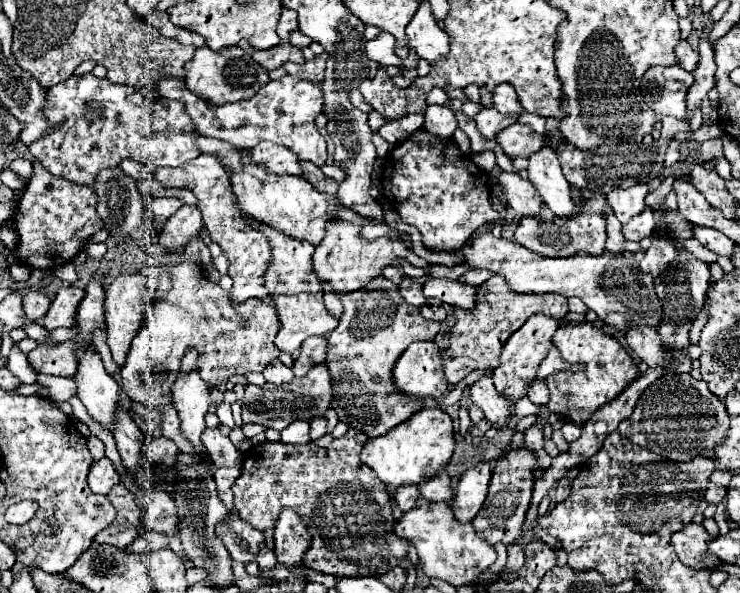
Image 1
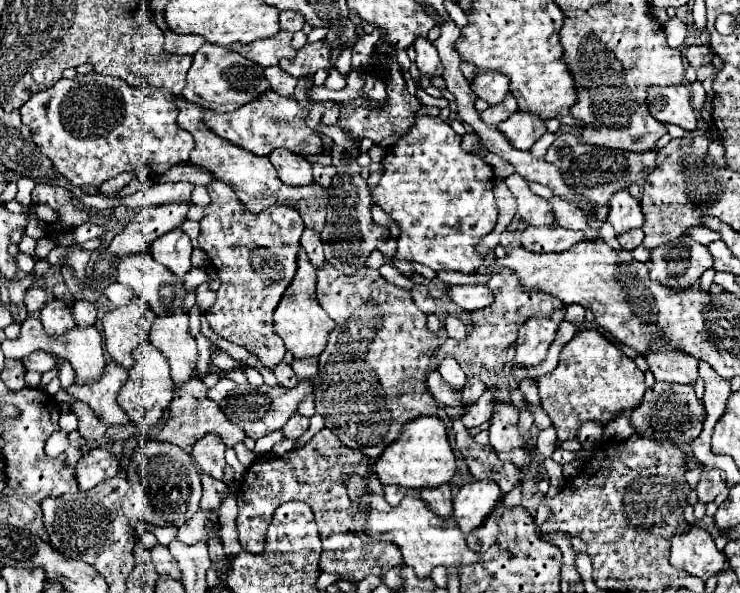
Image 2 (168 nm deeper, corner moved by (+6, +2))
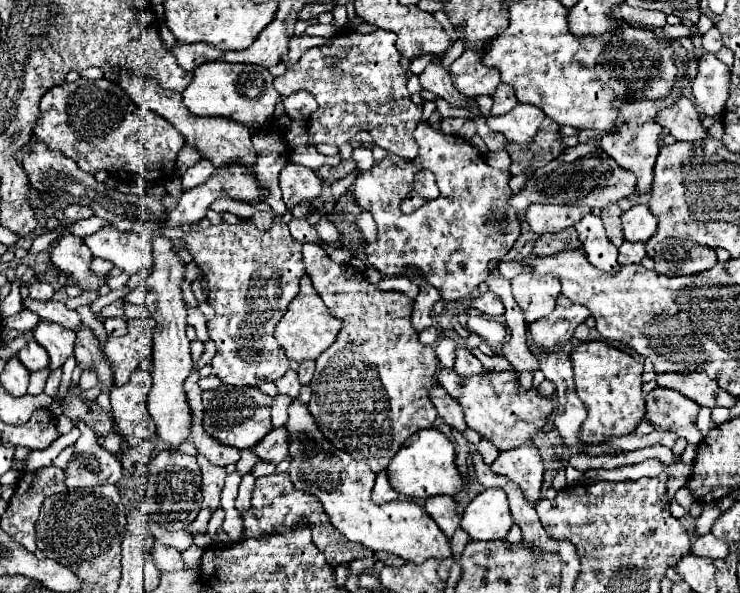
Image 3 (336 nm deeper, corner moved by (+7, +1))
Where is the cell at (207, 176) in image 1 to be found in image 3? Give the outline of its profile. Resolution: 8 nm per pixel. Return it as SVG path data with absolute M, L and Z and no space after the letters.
M249 219L237 225L211 225L203 229L199 235L183 235L193 261L203 271L209 287L209 305L215 309L215 317L207 323L209 337L217 345L217 353L213 357L213 375L219 377L227 385L257 385L263 379L275 381L289 369L289 359L283 353L283 347L275 341L273 329L287 311L289 301L299 293L299 281L305 275L303 259L301 259L301 243L295 241L285 223L273 223L267 231L257 229L249 223Z

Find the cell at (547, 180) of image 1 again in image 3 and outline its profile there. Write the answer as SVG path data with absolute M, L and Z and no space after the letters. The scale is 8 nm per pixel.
M585 215L579 223L575 223L575 231L579 233L579 241L583 243L583 251L591 265L595 265L601 271L619 269L617 247L609 243L599 217Z

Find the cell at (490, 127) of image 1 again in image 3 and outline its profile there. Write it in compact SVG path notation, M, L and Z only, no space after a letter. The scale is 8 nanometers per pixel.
M501 83L497 87L497 91L493 93L493 109L491 109L491 115L505 115L509 113L513 107L517 105L517 97L513 93L513 89L505 83Z

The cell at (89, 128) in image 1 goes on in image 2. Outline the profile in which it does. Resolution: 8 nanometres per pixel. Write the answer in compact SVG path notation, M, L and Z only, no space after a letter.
M96 72L78 74L74 80L60 80L52 88L34 94L20 108L22 122L32 130L32 140L40 146L40 152L46 154L58 172L72 182L74 186L92 184L100 186L108 178L114 178L122 172L148 170L152 174L162 174L176 164L186 164L194 140L186 130L180 130L176 124L176 106L168 90L162 88L134 88L124 80L114 76L102 76Z

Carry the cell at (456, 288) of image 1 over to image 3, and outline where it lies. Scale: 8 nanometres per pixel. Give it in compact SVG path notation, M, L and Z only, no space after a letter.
M485 291L485 293L481 293L479 297L471 299L471 301L469 301L469 307L481 311L481 313L487 315L487 317L499 317L499 315L503 315L503 311L505 311L501 299L499 299L495 293L491 293L491 291Z

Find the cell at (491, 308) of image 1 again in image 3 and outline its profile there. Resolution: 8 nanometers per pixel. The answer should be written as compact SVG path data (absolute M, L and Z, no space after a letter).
M523 273L511 279L513 297L525 313L525 323L537 321L555 309L555 299L561 291L559 279L553 275L535 277L533 273Z

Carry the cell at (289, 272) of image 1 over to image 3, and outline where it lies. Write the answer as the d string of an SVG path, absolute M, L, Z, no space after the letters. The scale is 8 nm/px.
M305 275L301 279L299 295L289 303L285 315L281 317L281 321L275 327L275 339L285 349L289 359L295 359L297 363L301 363L305 359L313 359L315 361L335 341L339 329L341 329L341 321L329 313L329 309L321 301L319 293L311 285L309 275Z

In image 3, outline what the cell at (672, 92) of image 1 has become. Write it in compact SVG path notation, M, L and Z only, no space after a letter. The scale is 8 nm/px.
M681 97L671 107L661 109L655 121L669 129L669 133L679 141L697 141L707 137L707 129L701 125L699 111L687 97Z

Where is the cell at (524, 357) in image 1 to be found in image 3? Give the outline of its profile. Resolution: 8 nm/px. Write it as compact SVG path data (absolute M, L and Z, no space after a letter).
M559 295L557 307L547 317L529 325L529 335L541 351L557 351L571 341L575 327L587 317L589 311L583 305L575 305Z

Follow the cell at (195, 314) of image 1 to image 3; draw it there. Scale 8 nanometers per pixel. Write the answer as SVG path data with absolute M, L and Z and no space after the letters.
M137 369L125 385L111 389L113 415L131 447L155 435L155 421L151 419L147 409L151 385L151 371Z

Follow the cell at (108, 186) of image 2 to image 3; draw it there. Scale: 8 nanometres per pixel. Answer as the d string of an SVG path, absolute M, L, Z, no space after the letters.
M69 205L69 207L63 211L63 215L65 215L71 223L75 223L75 221L81 221L81 219L85 219L85 217L91 217L91 215L93 215L93 209L91 209L91 207L81 207L81 205Z

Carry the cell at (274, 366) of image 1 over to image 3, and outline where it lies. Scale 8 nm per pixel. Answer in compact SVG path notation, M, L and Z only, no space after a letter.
M289 369L281 379L277 379L275 385L277 385L279 393L289 395L289 397L293 397L293 399L299 395L299 389L301 389L301 385L299 385L299 381L297 381L297 373L295 373L293 369Z

